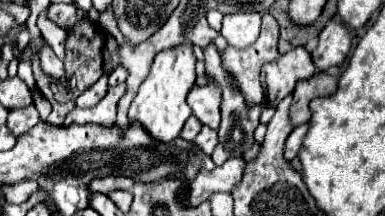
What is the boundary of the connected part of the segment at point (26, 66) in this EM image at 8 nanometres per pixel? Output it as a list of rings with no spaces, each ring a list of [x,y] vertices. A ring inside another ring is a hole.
[[[26,47],[24,54],[22,55],[22,60],[18,63],[18,77],[23,80],[29,89],[35,86],[35,80],[33,77],[32,65],[31,65],[31,50]]]

